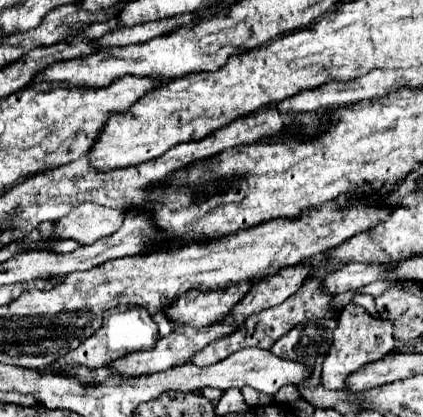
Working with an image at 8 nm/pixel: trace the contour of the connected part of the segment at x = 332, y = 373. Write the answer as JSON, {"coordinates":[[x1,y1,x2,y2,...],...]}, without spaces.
{"coordinates":[[353,303,343,307,339,321,337,321,333,345,323,363,321,385,327,389,345,389,345,379,349,377,351,371,357,371,361,365,389,355,395,349,395,345,397,345,397,341,393,337,393,327,391,327,389,319,387,321,373,319,363,307,353,305]]}

